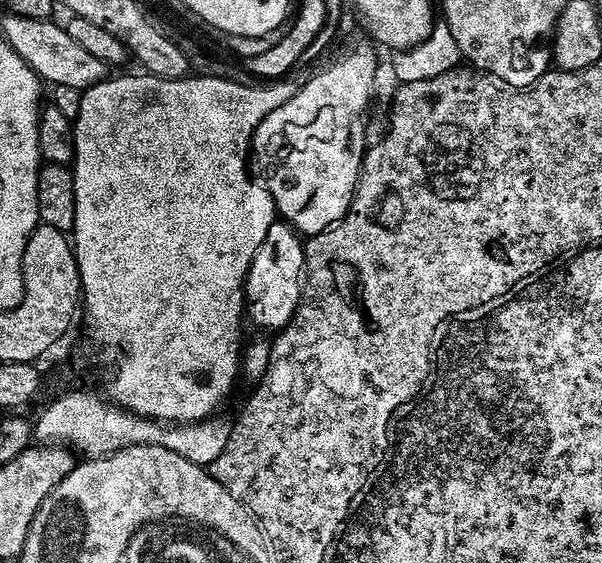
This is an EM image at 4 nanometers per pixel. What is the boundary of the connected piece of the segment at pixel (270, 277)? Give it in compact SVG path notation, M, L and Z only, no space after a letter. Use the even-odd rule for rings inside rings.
M273 222L254 262L250 262L248 277L244 279L246 316L260 328L279 330L292 321L292 315L300 304L302 277L304 274L304 244L291 224Z

